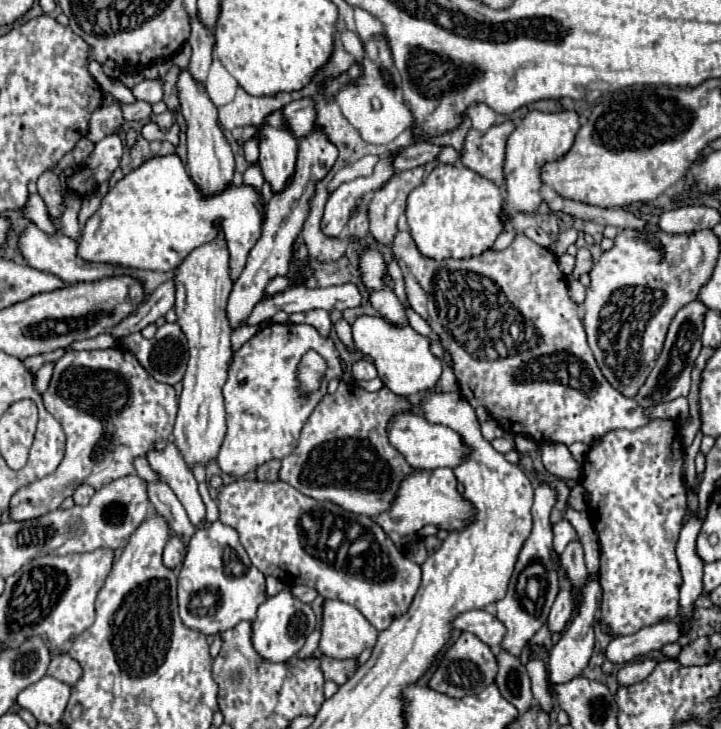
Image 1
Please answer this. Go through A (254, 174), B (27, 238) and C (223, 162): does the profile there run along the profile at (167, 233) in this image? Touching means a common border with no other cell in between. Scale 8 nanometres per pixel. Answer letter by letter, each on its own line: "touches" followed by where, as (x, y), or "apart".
A: touches (251, 187)
B: touches (93, 261)
C: touches (197, 186)

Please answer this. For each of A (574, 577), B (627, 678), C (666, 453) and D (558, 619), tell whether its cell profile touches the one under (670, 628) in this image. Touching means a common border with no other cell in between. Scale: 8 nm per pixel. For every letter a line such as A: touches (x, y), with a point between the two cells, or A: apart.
A: apart
B: touches (633, 661)
C: touches (644, 627)
D: apart

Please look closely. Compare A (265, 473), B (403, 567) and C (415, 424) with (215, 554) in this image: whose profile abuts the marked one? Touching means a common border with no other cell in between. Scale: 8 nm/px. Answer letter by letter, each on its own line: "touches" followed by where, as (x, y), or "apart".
A: apart
B: touches (243, 547)
C: apart

